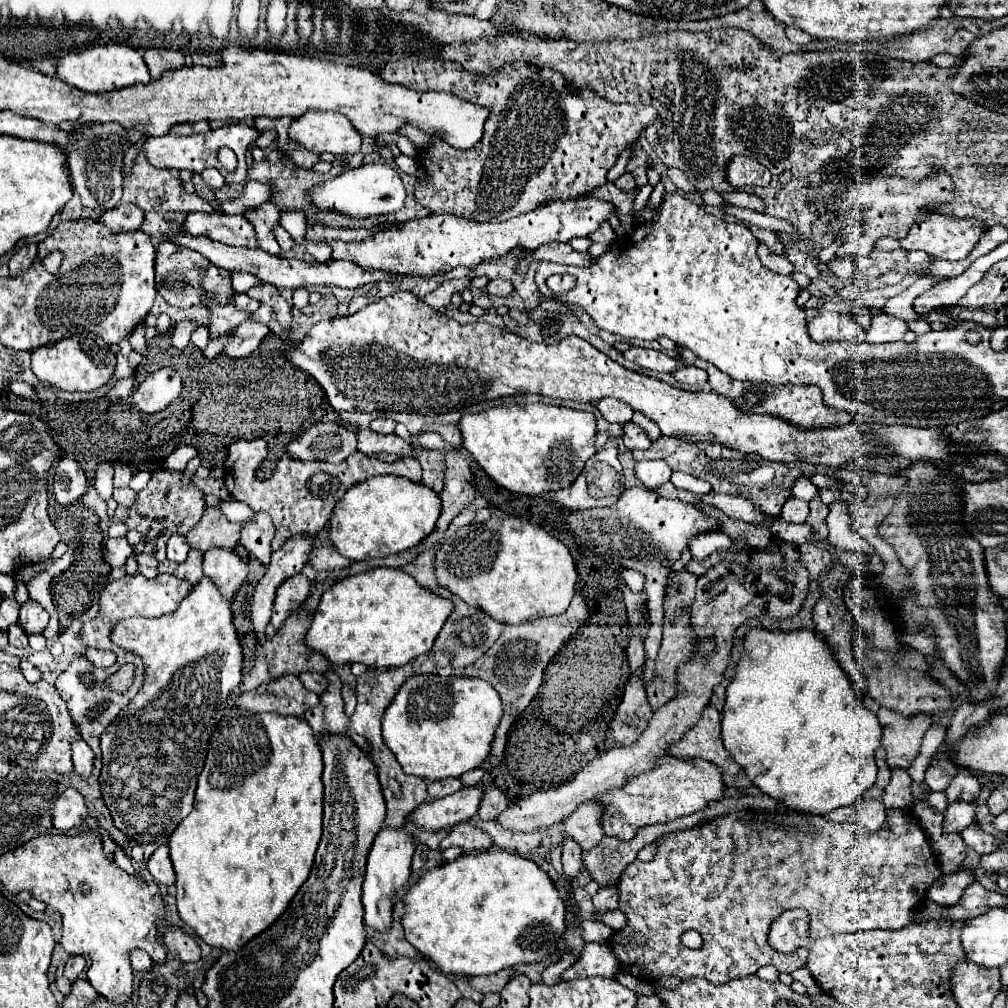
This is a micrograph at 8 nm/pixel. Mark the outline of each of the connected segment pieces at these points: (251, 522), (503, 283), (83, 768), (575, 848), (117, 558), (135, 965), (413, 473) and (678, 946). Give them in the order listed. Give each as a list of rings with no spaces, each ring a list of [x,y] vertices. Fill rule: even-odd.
[[[254,512],[252,518],[248,518],[242,526],[242,538],[240,542],[248,548],[250,554],[254,554],[264,566],[270,562],[270,540],[274,538],[274,526],[270,514]]]
[[[496,278],[492,280],[488,286],[486,286],[486,292],[492,294],[492,296],[510,296],[514,292],[514,286],[510,280],[504,280],[504,278]]]
[[[78,738],[72,742],[72,762],[74,762],[74,770],[80,774],[80,776],[90,776],[92,774],[92,760],[94,760],[94,754],[90,750],[90,746]]]
[[[570,838],[564,840],[564,850],[562,850],[562,866],[564,866],[564,876],[568,882],[572,882],[580,872],[582,872],[582,860],[580,860],[582,848],[576,842],[570,842]]]
[[[126,537],[108,538],[108,540],[104,540],[102,554],[104,554],[104,560],[110,564],[110,568],[124,566],[126,558],[130,556],[130,552],[132,552],[132,546],[128,544]]]
[[[134,948],[130,952],[130,964],[132,964],[132,970],[136,972],[146,972],[150,966],[152,966],[152,958],[148,956],[148,952],[140,950],[140,948]]]
[[[402,458],[392,464],[380,460],[380,474],[394,474],[394,476],[404,476],[412,482],[420,482],[422,468],[420,468],[420,462],[412,460],[412,458]]]
[[[904,808],[888,810],[884,826],[876,832],[858,824],[836,824],[818,814],[730,812],[702,826],[658,838],[658,854],[654,860],[634,860],[626,866],[620,876],[620,910],[628,922],[612,934],[610,946],[622,972],[646,982],[662,976],[702,976],[714,984],[722,984],[756,974],[766,964],[792,974],[806,966],[808,950],[798,948],[782,954],[768,944],[770,924],[784,910],[804,908],[808,912],[810,938],[876,928],[900,930],[912,922],[918,902],[926,898],[926,890],[940,876],[942,870],[920,822]],[[686,930],[696,930],[702,936],[704,946],[700,950],[690,950],[680,942]]]

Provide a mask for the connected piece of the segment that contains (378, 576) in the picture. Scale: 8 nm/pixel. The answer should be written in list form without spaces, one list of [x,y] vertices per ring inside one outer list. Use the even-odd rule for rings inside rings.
[[[372,568],[338,580],[322,594],[306,632],[306,644],[334,666],[360,662],[368,668],[396,668],[430,650],[450,610],[450,600],[418,586],[406,572]]]

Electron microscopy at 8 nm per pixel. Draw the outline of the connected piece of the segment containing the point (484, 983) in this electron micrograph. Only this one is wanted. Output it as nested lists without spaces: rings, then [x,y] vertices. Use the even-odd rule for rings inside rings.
[[[500,970],[498,974],[490,974],[490,976],[474,976],[474,978],[470,978],[470,984],[484,994],[500,992],[512,976],[514,976],[514,970]]]

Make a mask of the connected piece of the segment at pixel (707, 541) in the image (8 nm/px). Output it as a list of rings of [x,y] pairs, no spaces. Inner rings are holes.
[[[710,532],[710,534],[698,534],[690,538],[690,552],[692,560],[704,560],[714,552],[730,550],[732,552],[732,540],[724,532]]]

